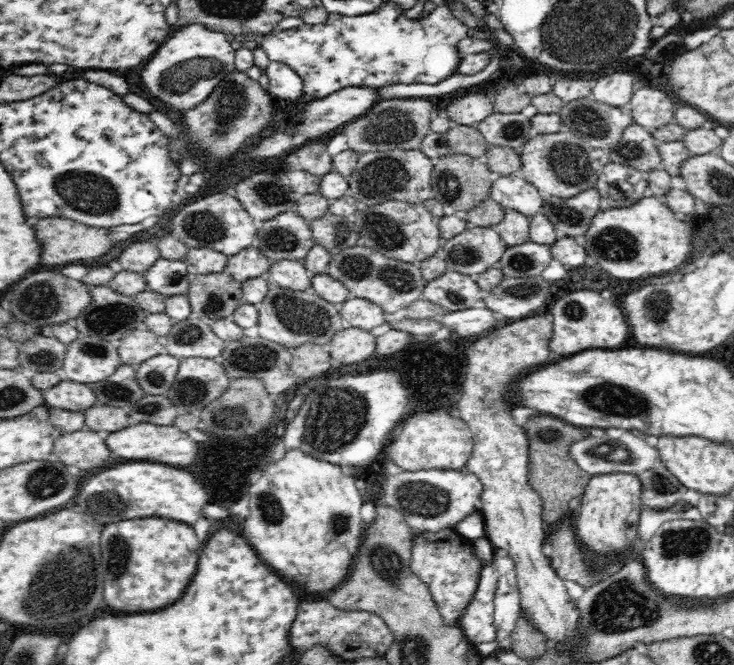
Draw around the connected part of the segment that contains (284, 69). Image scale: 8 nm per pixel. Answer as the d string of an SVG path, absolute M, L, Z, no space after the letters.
M270 61L266 70L269 80L267 92L274 99L296 100L302 96L302 79L290 66Z

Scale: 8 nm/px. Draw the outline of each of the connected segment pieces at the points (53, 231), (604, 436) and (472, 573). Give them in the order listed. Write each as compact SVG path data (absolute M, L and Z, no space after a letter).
M62 217L36 220L34 230L36 230L38 242L42 244L42 258L40 258L40 262L48 264L48 266L50 264L72 264L72 262L80 262L80 260L100 258L114 246L114 242L110 240L108 235L107 228L88 227Z
M582 427L582 431L586 433L586 438L570 446L570 457L578 468L588 475L606 474L606 472L631 472L639 475L653 464L652 448L648 448L646 456L646 446L640 444L630 431L622 434L618 440L613 440L603 428Z
M453 528L439 532L424 532L411 530L412 550L410 552L410 571L426 583L436 609L446 625L456 625L466 610L467 604L476 592L480 571L484 563L476 556L470 539L465 539Z

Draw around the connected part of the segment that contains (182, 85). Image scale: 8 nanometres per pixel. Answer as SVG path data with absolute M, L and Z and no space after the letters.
M189 24L166 40L147 60L141 78L154 100L178 110L190 110L204 102L222 78L235 68L235 52L228 36L203 24Z

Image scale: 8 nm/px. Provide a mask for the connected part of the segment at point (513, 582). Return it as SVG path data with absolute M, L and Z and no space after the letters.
M497 551L492 564L497 572L496 590L494 590L494 622L498 627L498 646L509 641L511 632L520 617L520 593L517 585L515 562L503 551Z

